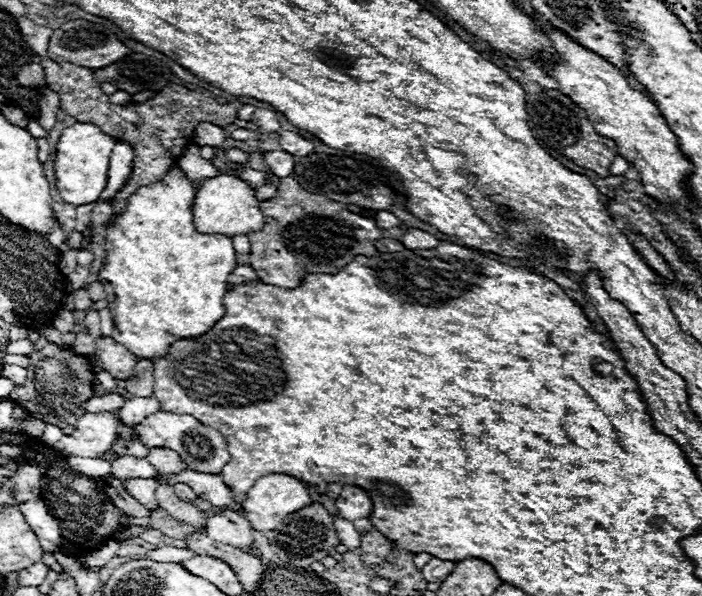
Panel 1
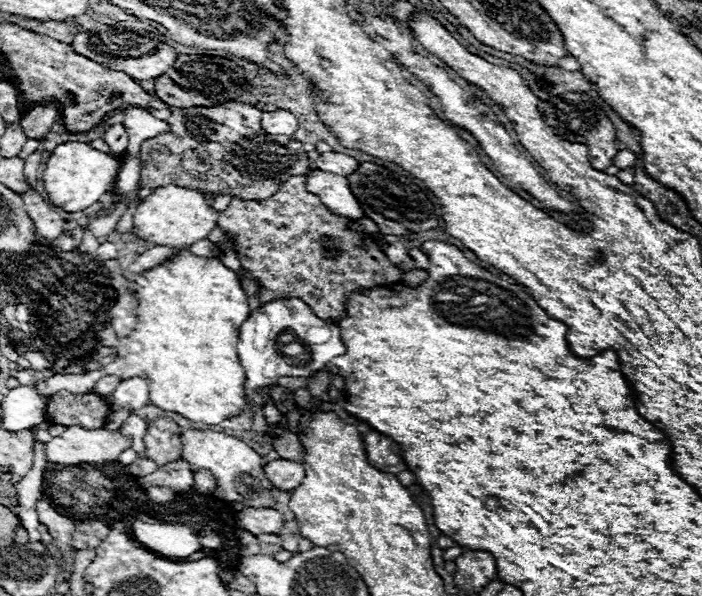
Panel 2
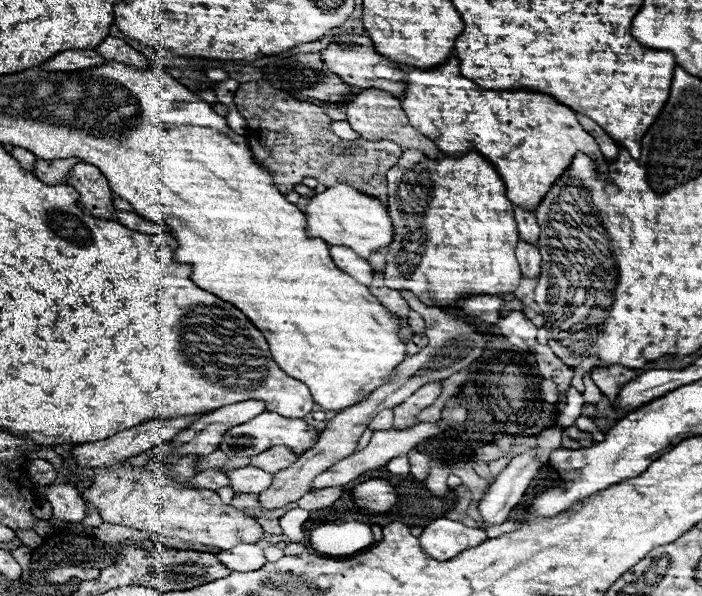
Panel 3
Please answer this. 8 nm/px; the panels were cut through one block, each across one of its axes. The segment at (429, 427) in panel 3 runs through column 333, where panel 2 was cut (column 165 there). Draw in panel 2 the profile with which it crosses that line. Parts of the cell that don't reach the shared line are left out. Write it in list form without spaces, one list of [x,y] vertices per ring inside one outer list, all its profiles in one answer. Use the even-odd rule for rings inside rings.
[[[176,460],[172,464],[160,466],[154,474],[148,474],[144,478],[140,478],[140,484],[144,488],[148,486],[166,486],[172,488],[176,492],[188,492],[190,488],[194,488],[194,474],[188,468],[186,462]]]

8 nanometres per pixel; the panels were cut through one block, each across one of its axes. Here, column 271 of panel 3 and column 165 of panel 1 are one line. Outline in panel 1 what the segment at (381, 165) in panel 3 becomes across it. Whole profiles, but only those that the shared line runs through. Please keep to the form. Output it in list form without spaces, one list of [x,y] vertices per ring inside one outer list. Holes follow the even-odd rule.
[[[42,58],[42,68],[44,68],[44,78],[46,86],[54,90],[60,98],[60,108],[64,114],[76,118],[76,120],[86,120],[92,124],[98,124],[102,132],[110,132],[110,136],[120,138],[122,142],[128,142],[134,148],[134,168],[130,172],[130,178],[126,180],[126,186],[132,188],[122,188],[114,200],[114,214],[122,212],[126,208],[128,198],[146,184],[158,182],[166,176],[168,168],[176,164],[176,160],[182,156],[182,150],[192,142],[194,138],[194,128],[200,122],[216,122],[216,126],[228,126],[236,120],[238,106],[236,104],[218,104],[212,98],[204,98],[198,92],[192,92],[184,86],[174,86],[170,84],[168,90],[160,92],[152,100],[134,104],[110,104],[108,96],[100,90],[100,84],[92,76],[92,68],[82,68],[74,64],[56,64],[50,58]]]

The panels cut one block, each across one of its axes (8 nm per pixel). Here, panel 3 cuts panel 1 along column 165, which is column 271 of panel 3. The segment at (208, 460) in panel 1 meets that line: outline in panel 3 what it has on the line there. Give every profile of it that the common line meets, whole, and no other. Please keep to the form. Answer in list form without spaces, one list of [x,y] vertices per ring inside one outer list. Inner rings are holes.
[[[264,412],[260,416],[256,416],[254,420],[250,422],[244,422],[240,426],[234,426],[230,428],[224,436],[222,436],[222,442],[220,442],[220,450],[226,454],[226,456],[256,456],[272,446],[288,446],[290,450],[296,452],[296,454],[301,455],[306,450],[310,449],[312,444],[316,443],[319,435],[316,433],[311,425],[308,426],[304,420],[300,418],[284,418],[284,416],[278,416],[276,412]],[[306,430],[306,434],[304,434]]]

